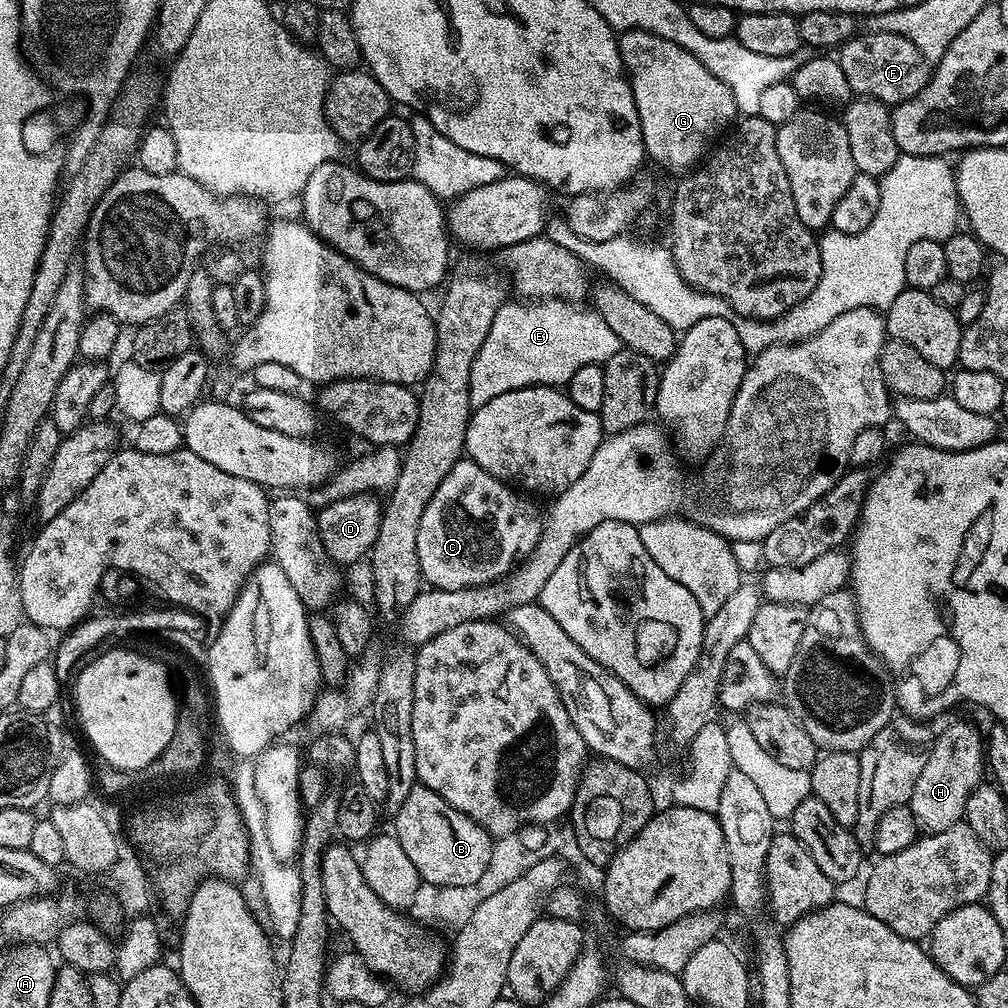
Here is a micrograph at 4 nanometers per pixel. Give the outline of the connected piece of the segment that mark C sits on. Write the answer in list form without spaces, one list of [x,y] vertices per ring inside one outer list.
[[[461,458],[442,478],[442,484],[434,490],[434,496],[422,510],[422,520],[418,522],[418,562],[420,575],[429,580],[432,588],[442,590],[462,590],[463,588],[483,588],[495,584],[508,575],[513,567],[529,556],[544,533],[545,517],[511,483],[497,478],[472,460]]]

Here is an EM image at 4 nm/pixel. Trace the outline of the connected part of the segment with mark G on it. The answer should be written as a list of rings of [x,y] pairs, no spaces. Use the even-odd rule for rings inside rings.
[[[631,28],[628,32],[619,33],[618,43],[624,70],[632,84],[634,102],[638,106],[647,159],[661,164],[666,171],[678,172],[677,174],[695,169],[705,153],[713,147],[712,139],[721,131],[720,136],[737,119],[734,94],[730,94],[725,84],[714,78],[714,74],[710,74],[710,70],[706,70],[706,66],[702,66],[702,62],[698,62],[694,54],[682,50],[682,46],[674,46],[674,42],[666,42],[666,38],[658,34]]]

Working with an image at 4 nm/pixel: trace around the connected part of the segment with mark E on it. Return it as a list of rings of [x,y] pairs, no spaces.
[[[538,300],[535,302],[506,302],[494,314],[494,323],[490,325],[490,334],[486,334],[486,342],[482,342],[482,350],[478,350],[478,358],[474,358],[474,366],[470,370],[470,402],[479,406],[490,402],[490,398],[498,398],[498,394],[506,394],[519,388],[535,388],[537,386],[564,386],[574,373],[582,370],[582,366],[598,364],[603,366],[614,354],[622,351],[618,334],[606,326],[606,322],[591,307],[581,306],[570,300]]]

